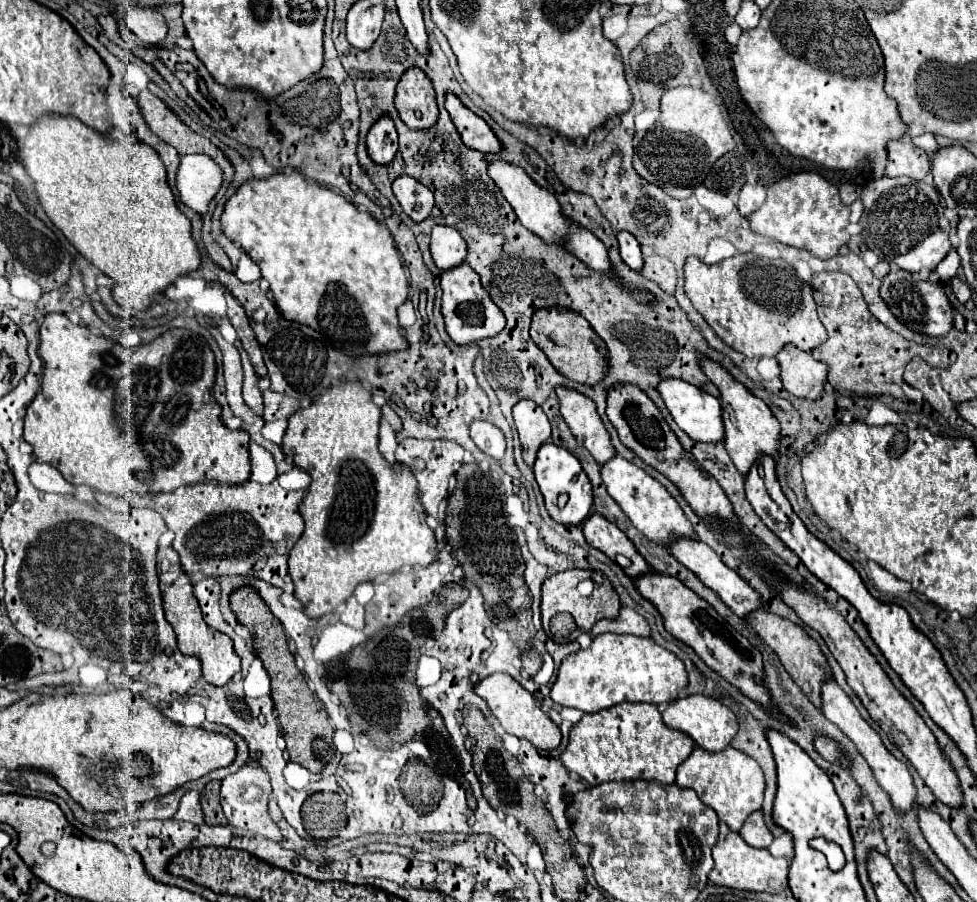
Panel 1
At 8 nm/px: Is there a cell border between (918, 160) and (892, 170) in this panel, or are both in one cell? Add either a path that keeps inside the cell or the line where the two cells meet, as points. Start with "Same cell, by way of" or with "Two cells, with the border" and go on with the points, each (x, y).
Same cell, by way of (907, 171)

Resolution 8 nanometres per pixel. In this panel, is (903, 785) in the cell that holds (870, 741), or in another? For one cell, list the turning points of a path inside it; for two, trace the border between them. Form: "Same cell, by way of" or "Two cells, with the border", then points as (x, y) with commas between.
Same cell, by way of (886, 763)

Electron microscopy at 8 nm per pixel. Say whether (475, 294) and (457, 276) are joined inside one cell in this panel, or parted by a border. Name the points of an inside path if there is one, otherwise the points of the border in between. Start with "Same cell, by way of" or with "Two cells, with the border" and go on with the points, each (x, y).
Same cell, by way of (465, 287)

